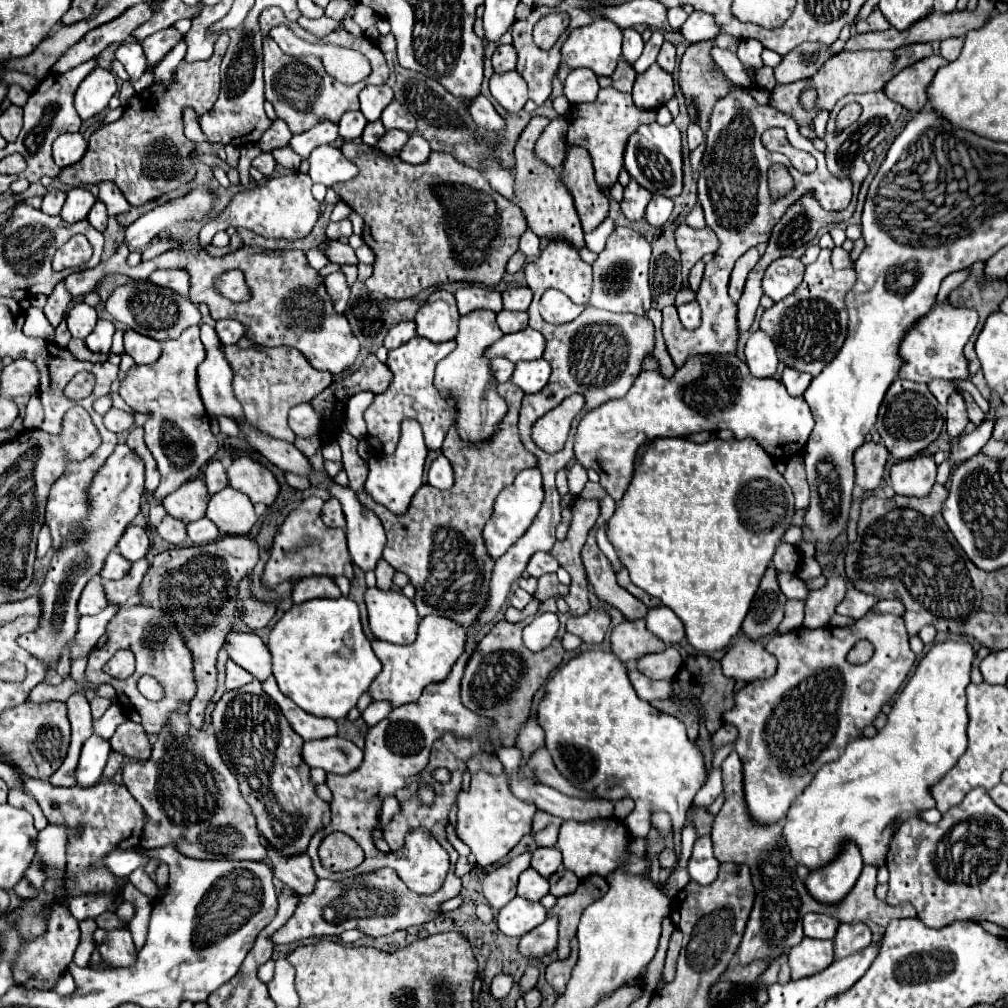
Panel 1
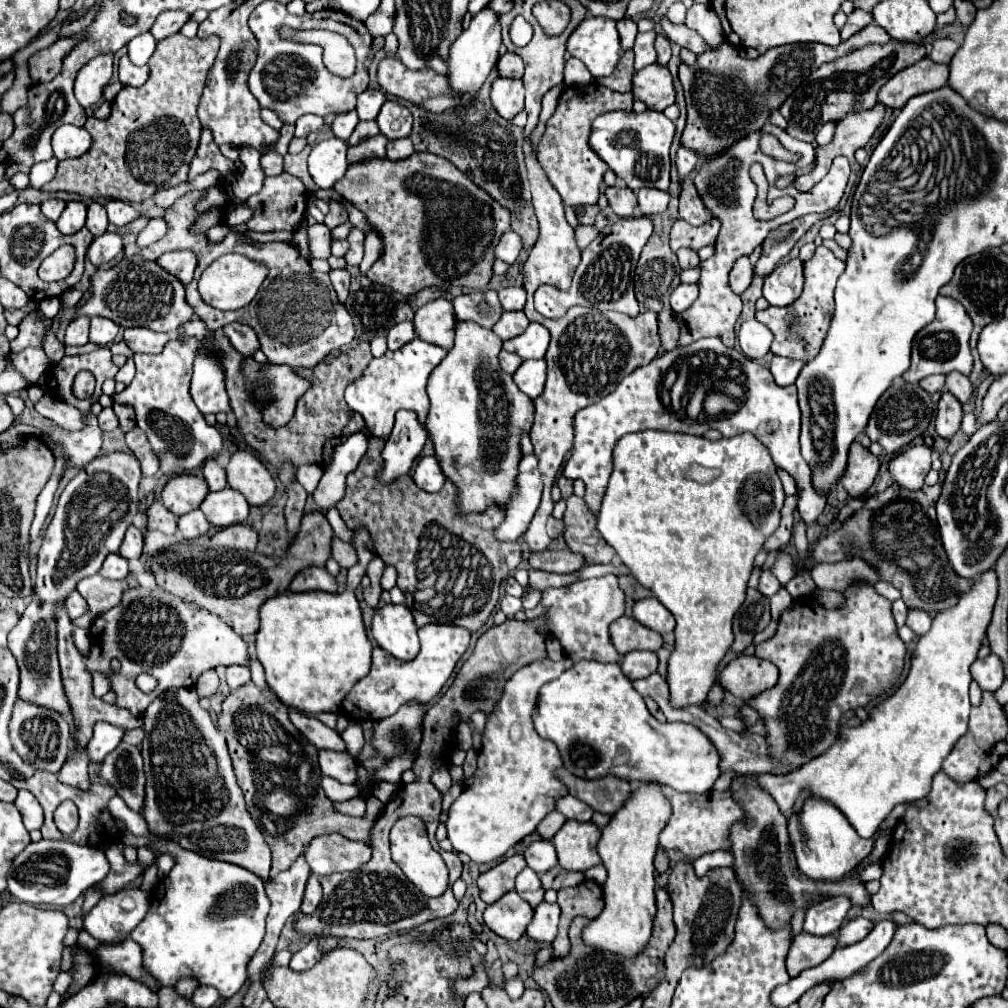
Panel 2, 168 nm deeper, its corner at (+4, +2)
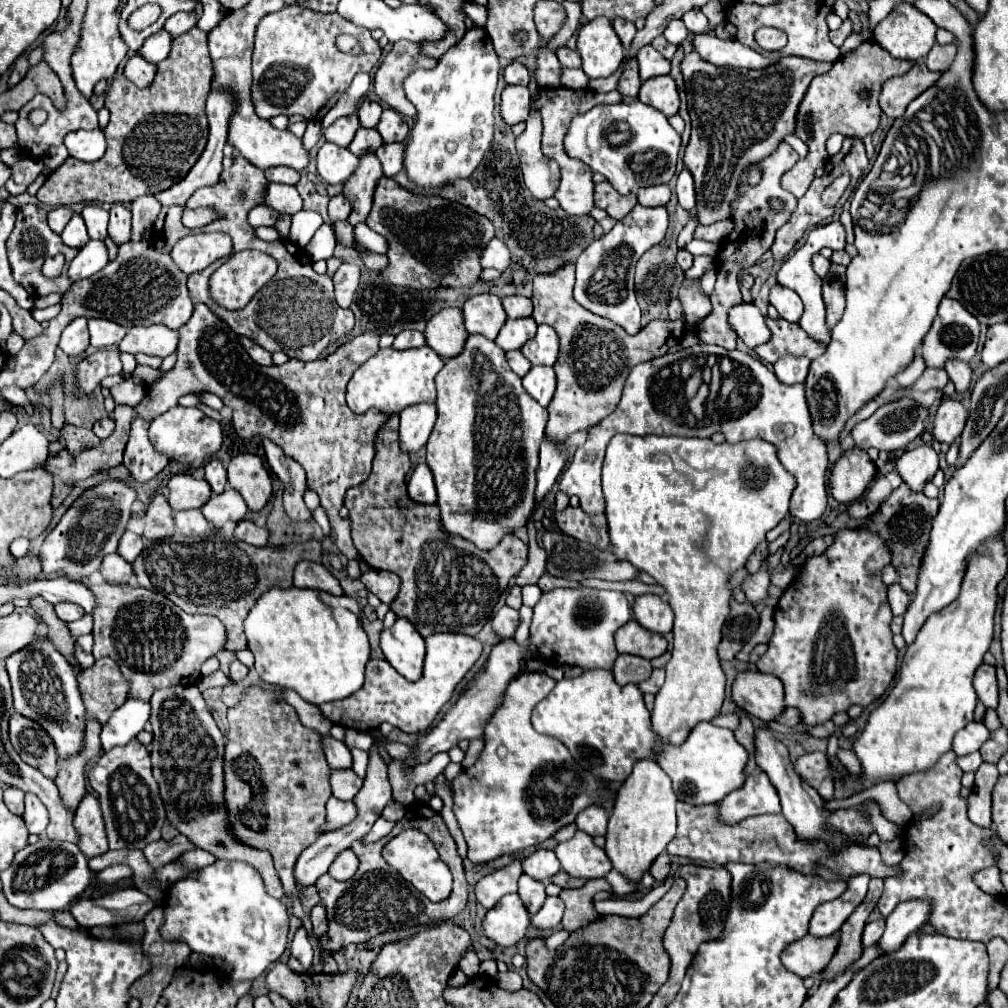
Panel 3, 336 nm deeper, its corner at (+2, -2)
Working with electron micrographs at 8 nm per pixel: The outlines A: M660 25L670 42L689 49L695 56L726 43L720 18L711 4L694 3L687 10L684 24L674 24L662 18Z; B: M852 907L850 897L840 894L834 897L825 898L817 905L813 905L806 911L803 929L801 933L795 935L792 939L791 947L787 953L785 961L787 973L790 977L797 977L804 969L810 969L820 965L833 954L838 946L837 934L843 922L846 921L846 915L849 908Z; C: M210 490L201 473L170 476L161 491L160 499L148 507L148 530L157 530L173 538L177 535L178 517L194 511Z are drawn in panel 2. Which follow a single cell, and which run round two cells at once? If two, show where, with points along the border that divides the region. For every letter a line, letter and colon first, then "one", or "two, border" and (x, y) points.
A: two, border (683, 24), (692, 28), (713, 48)
B: two, border (802, 931), (805, 930), (818, 935), (834, 933), (836, 935)
C: two, border (160, 499), (162, 504), (177, 518)

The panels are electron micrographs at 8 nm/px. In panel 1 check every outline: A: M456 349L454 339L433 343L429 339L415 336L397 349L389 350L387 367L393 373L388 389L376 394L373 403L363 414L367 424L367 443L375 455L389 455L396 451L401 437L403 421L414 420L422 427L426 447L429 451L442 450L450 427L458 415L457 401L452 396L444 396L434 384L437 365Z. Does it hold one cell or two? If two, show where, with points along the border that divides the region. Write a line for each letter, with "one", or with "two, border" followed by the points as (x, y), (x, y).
A: one

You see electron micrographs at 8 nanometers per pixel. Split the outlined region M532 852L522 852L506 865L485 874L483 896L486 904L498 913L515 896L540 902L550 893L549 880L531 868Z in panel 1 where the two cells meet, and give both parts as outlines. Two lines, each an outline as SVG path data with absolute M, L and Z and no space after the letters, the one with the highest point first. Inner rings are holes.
M522 852L506 865L485 874L483 879L483 896L486 904L494 913L498 913L506 903L516 896L518 877L525 869L529 869L532 861L532 852Z
M531 866L521 872L521 876L518 877L516 896L529 899L529 901L540 902L543 896L549 893L550 884L548 878L537 873Z

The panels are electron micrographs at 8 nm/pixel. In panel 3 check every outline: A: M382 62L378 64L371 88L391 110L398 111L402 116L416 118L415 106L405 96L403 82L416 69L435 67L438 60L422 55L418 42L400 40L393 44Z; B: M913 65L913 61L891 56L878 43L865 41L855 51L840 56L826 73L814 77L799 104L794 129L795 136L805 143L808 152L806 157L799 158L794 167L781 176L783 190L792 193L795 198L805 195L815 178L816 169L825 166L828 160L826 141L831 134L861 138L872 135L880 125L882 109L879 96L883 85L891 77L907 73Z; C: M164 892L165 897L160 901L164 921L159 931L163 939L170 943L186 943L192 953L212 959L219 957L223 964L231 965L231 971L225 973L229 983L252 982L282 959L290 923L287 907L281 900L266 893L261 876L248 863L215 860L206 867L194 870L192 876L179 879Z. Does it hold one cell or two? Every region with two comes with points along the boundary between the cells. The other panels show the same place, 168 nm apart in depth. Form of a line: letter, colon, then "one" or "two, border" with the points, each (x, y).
A: one
B: one
C: one

